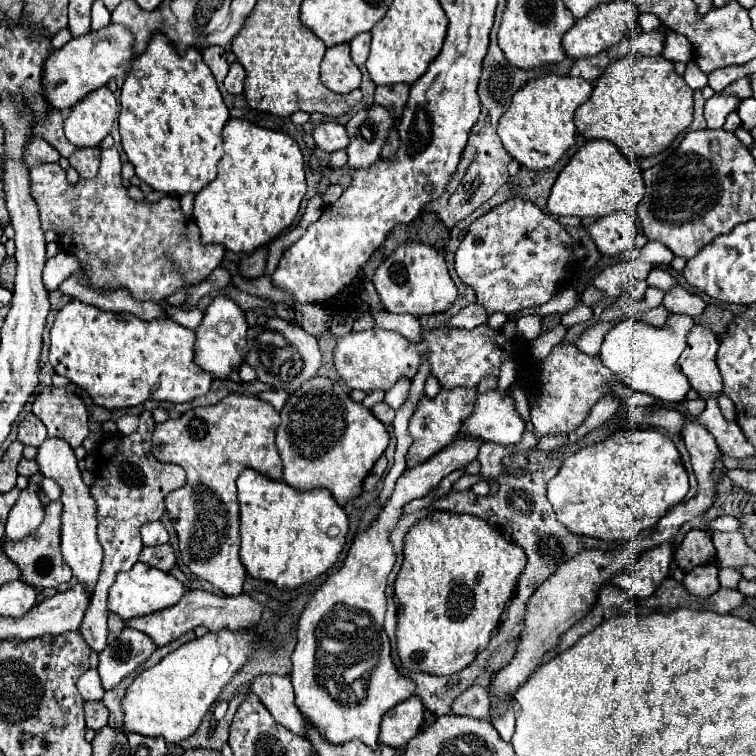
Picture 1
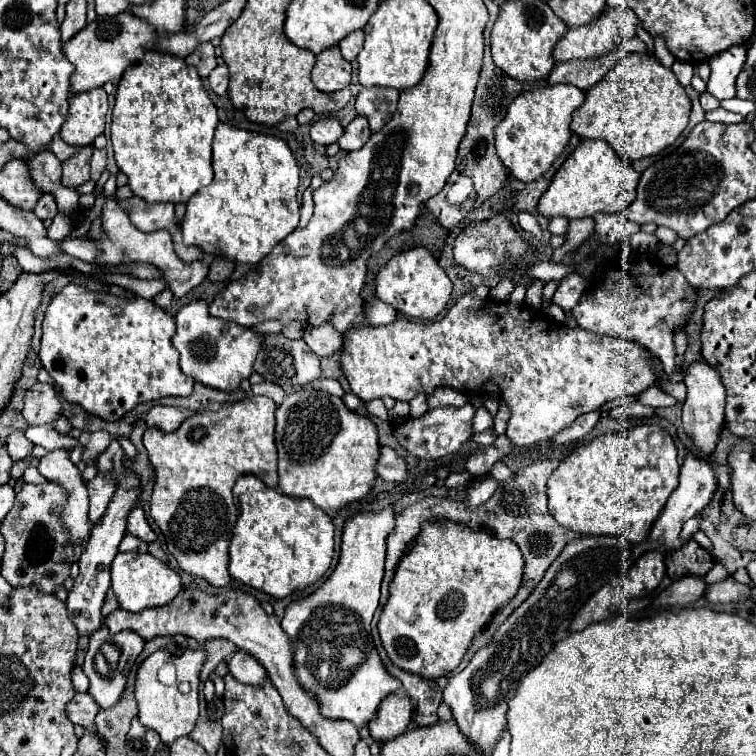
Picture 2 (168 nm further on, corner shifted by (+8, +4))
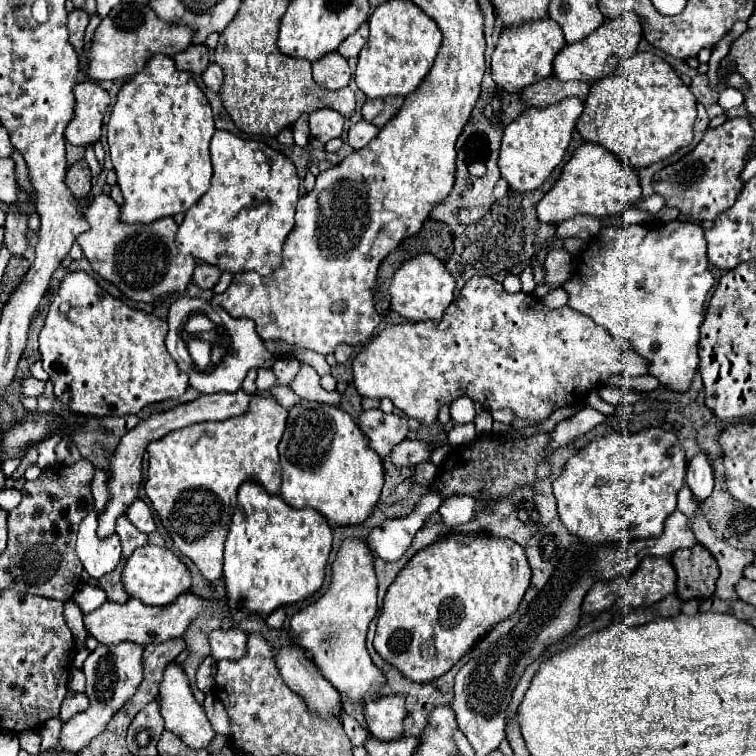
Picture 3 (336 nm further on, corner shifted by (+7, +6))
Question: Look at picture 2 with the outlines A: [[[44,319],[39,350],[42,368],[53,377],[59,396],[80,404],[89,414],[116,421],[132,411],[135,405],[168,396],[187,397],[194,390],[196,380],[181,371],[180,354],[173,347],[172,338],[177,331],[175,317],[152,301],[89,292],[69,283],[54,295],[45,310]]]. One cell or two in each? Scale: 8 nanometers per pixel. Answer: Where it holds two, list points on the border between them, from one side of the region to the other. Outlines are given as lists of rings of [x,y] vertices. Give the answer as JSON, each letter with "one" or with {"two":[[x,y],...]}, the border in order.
{"A":"one"}

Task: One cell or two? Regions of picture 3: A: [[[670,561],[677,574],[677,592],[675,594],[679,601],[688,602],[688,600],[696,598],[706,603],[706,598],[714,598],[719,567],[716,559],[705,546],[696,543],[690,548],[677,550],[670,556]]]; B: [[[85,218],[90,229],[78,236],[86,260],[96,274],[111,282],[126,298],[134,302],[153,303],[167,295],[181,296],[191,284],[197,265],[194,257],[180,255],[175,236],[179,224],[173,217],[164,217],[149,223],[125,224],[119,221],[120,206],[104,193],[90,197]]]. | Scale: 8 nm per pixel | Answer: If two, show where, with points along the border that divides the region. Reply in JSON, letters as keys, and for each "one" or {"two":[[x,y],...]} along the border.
{"A":"one","B":"one"}

